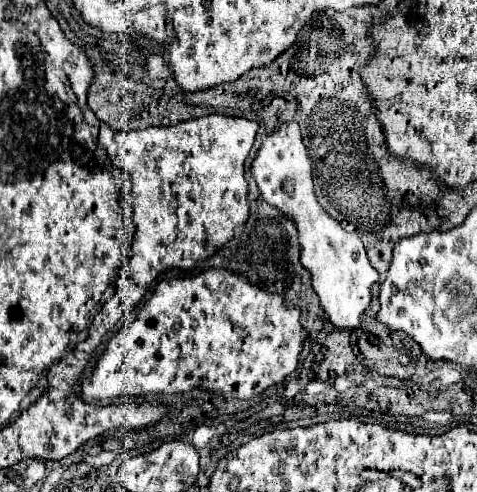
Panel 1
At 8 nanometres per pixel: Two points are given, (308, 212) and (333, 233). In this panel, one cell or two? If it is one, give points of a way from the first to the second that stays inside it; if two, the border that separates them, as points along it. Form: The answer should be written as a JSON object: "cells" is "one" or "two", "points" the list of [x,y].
{"cells":"one","points":[[321,221]]}

